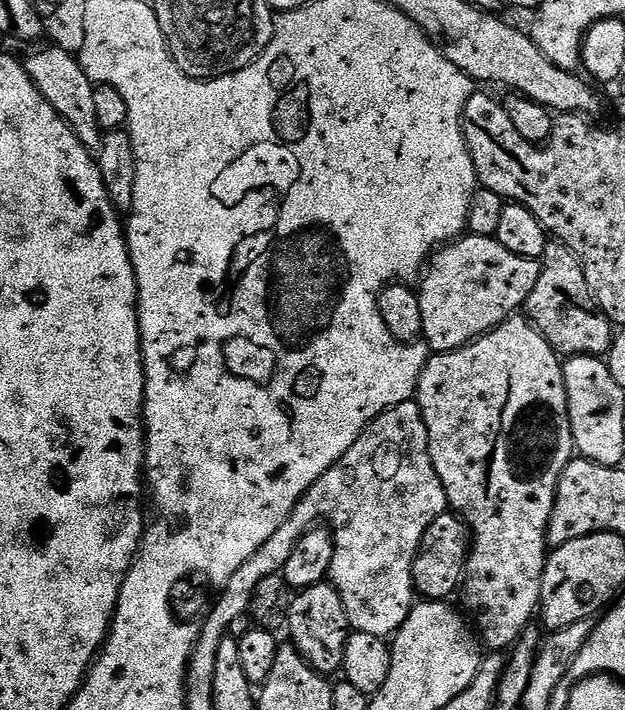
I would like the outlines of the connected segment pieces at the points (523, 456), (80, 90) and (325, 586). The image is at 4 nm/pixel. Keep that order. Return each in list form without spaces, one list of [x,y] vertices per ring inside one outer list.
[[[523,315],[511,316],[485,336],[480,336],[465,348],[453,352],[441,352],[429,355],[426,366],[420,375],[414,397],[416,405],[422,410],[422,418],[428,427],[428,449],[430,458],[434,462],[434,470],[442,482],[451,511],[455,512],[468,526],[470,533],[470,551],[468,565],[464,568],[462,581],[462,596],[468,607],[467,615],[478,633],[479,639],[492,650],[508,650],[520,639],[524,629],[533,623],[540,606],[540,591],[542,590],[542,574],[544,564],[550,555],[548,543],[548,523],[554,510],[558,482],[566,470],[568,463],[574,459],[574,445],[572,442],[572,427],[568,413],[568,395],[564,385],[564,366],[561,357],[557,355],[550,342],[539,332],[535,325]]]
[[[47,46],[41,52],[33,54],[26,60],[26,67],[30,78],[38,86],[38,90],[54,106],[54,110],[76,131],[76,137],[89,150],[99,149],[102,143],[102,129],[94,114],[94,90],[96,85],[84,72],[79,59],[64,49]]]
[[[323,582],[304,591],[297,591],[288,611],[287,631],[292,631],[291,643],[304,656],[305,662],[325,678],[339,673],[344,667],[344,647],[350,632],[342,598],[331,583]]]

